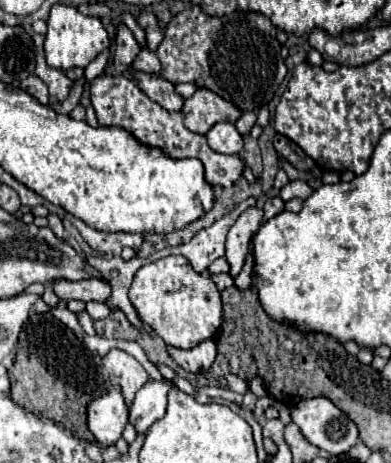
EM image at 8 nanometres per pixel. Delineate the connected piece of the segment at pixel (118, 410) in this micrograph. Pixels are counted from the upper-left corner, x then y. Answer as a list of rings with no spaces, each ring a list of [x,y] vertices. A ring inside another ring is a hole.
[[[108,386],[106,392],[94,398],[88,408],[88,428],[100,446],[116,444],[128,424],[128,406],[120,386]]]

